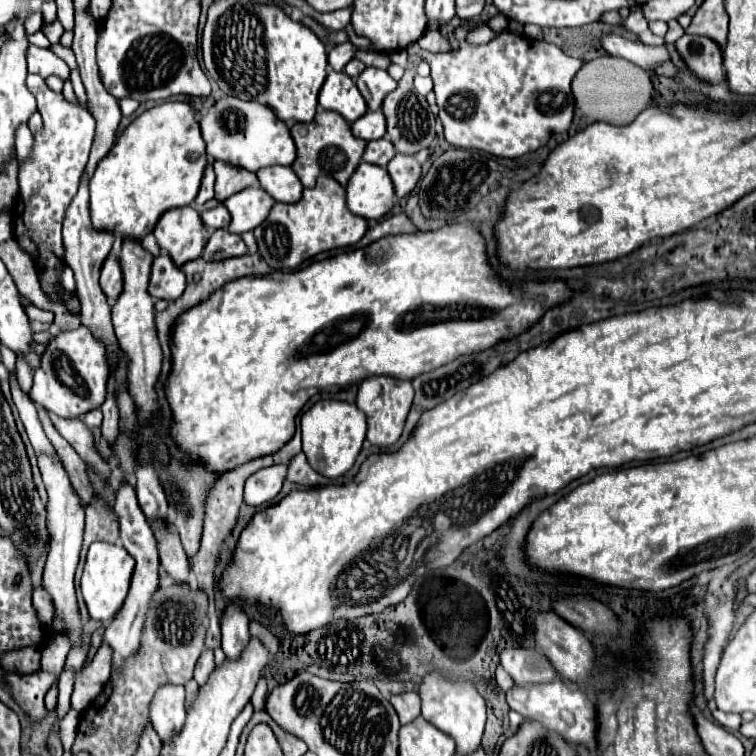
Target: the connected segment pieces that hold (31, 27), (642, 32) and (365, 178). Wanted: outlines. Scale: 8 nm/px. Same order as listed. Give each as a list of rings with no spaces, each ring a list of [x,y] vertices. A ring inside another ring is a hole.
[[[33,12],[33,14],[29,14],[27,20],[25,20],[25,30],[27,30],[27,34],[35,34],[37,30],[41,30],[41,24],[43,24],[43,16],[41,16],[41,12]]]
[[[631,6],[629,8],[629,16],[627,18],[621,18],[621,28],[625,28],[627,32],[639,36],[641,42],[647,42],[647,44],[665,44],[663,38],[651,34],[651,30],[647,28],[647,18],[643,16],[641,12],[641,6]]]
[[[367,162],[357,166],[345,192],[347,208],[365,220],[383,218],[395,204],[395,190],[387,170]]]

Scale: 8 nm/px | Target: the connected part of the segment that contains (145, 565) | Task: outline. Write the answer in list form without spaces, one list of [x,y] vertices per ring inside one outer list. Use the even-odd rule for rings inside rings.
[[[123,482],[117,490],[117,500],[115,500],[115,512],[119,516],[119,532],[121,532],[121,542],[129,550],[129,554],[135,558],[135,572],[131,580],[131,588],[127,594],[127,600],[115,620],[107,626],[105,630],[105,642],[113,648],[113,664],[121,666],[125,656],[131,656],[141,642],[141,632],[143,632],[143,622],[145,622],[145,610],[151,600],[151,594],[157,590],[157,572],[159,572],[159,552],[157,552],[157,542],[155,536],[151,534],[151,528],[147,524],[145,514],[139,508],[139,502],[135,498],[135,488],[129,482]]]

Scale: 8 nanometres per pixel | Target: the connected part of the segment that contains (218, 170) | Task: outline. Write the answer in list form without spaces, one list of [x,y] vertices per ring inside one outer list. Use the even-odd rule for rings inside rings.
[[[217,160],[213,164],[217,180],[215,180],[215,198],[219,202],[223,202],[225,198],[249,188],[249,186],[257,186],[257,176],[255,172],[249,172],[245,168],[239,166],[231,166],[227,162]]]

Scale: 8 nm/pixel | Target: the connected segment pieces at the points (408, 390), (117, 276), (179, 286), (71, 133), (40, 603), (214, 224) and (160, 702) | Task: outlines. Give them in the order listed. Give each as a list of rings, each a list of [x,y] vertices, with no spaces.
[[[371,376],[363,380],[357,394],[357,408],[367,416],[367,440],[375,446],[393,446],[401,438],[411,402],[413,386],[409,380],[397,380],[391,376]]]
[[[109,254],[101,268],[101,290],[105,292],[109,302],[115,302],[117,296],[121,294],[121,288],[123,288],[123,272],[119,260],[113,254]]]
[[[161,254],[153,260],[149,294],[157,300],[175,300],[185,290],[185,274],[171,262],[169,254]]]
[[[29,74],[27,88],[37,100],[37,110],[43,118],[43,130],[33,134],[33,146],[27,160],[19,162],[19,194],[15,202],[15,230],[13,236],[17,244],[33,258],[37,266],[37,276],[43,292],[53,302],[63,302],[61,292],[61,268],[65,266],[65,248],[61,242],[61,220],[67,204],[75,196],[79,178],[89,158],[95,120],[91,114],[69,104],[61,94],[47,88],[45,80]]]
[[[43,586],[35,588],[35,592],[33,592],[33,604],[35,604],[35,610],[37,610],[39,618],[49,628],[51,626],[51,618],[53,618],[53,604],[51,604],[49,592]]]
[[[221,204],[213,210],[203,210],[201,212],[201,220],[209,230],[217,230],[217,228],[227,228],[229,226],[229,212],[227,208],[223,208]]]
[[[177,684],[161,686],[151,700],[151,722],[161,740],[167,740],[175,730],[183,728],[185,718],[185,688]]]

